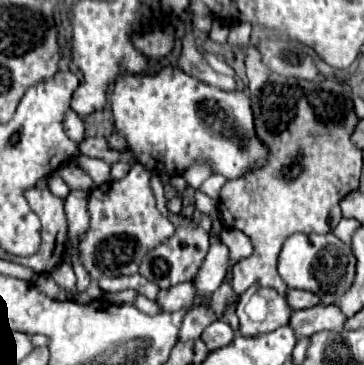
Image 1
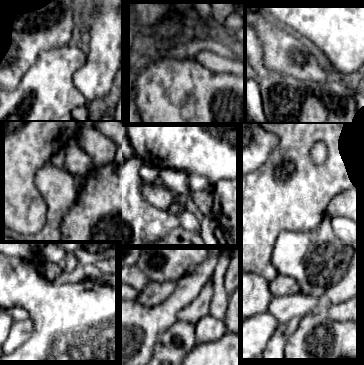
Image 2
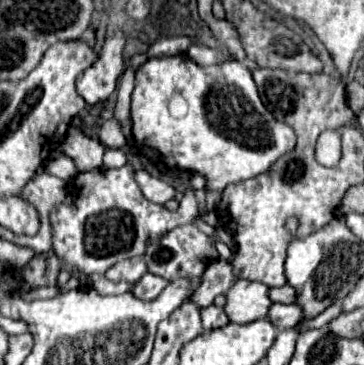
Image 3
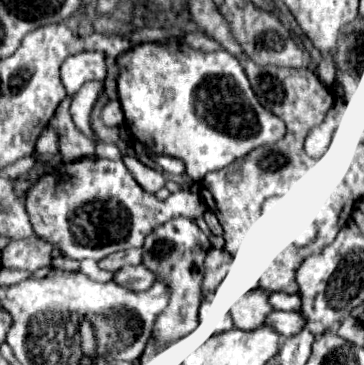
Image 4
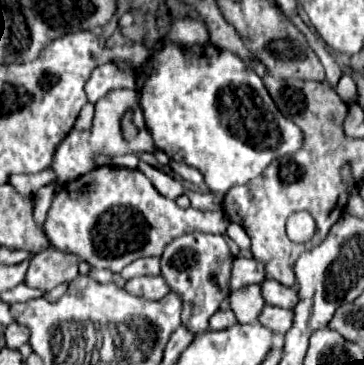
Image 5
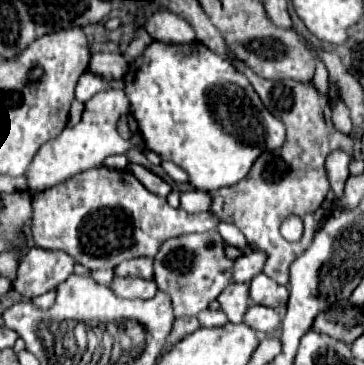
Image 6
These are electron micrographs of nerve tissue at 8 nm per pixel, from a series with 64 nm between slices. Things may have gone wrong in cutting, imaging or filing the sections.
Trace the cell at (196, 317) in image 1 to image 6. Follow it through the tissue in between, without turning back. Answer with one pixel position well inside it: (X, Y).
(244, 269)

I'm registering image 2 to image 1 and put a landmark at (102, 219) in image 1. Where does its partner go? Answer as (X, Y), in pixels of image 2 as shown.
(108, 199)

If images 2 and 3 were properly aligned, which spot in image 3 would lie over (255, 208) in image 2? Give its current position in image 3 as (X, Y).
(266, 208)

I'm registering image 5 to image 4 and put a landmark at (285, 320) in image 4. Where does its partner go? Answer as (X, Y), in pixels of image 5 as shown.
(285, 315)

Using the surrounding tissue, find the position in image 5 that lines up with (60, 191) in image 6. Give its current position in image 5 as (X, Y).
(70, 190)

